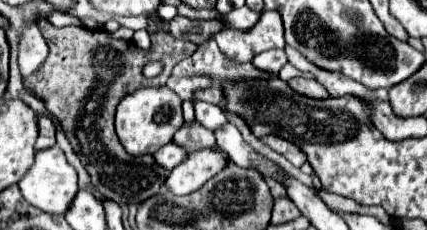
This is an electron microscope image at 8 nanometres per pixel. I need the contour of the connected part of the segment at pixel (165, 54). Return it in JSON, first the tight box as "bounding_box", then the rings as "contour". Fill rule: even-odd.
{"bounding_box":[25,17,197,203],"contour":[[[43,17],[36,23],[51,49],[45,65],[25,79],[25,89],[39,97],[45,107],[59,119],[63,131],[69,133],[69,143],[79,155],[83,167],[91,175],[93,185],[111,201],[141,203],[165,187],[167,169],[163,169],[153,155],[129,155],[115,133],[115,109],[119,101],[141,87],[163,87],[171,69],[185,57],[197,51],[191,41],[173,39],[169,33],[153,33],[151,49],[139,49],[133,41],[115,41],[103,31],[77,25],[55,27]],[[151,61],[161,61],[161,75],[147,79],[143,67]]]}

